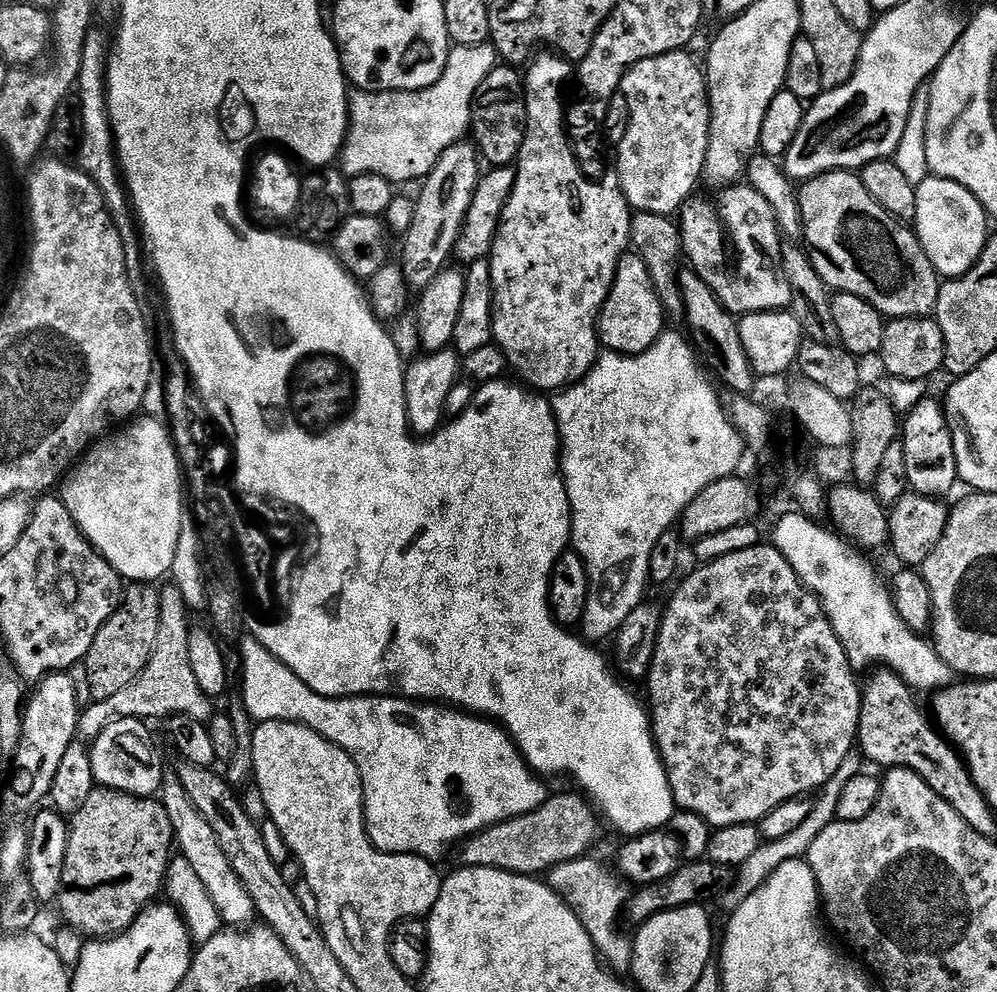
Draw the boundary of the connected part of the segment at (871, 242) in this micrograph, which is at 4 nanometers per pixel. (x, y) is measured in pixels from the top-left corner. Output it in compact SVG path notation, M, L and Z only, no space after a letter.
M844 170L848 190L848 256L834 256L832 270L848 270L848 280L834 280L834 290L854 294L877 308L886 318L931 317L936 310L942 277L934 270L926 250L907 223L892 224L891 215L871 196L855 171Z

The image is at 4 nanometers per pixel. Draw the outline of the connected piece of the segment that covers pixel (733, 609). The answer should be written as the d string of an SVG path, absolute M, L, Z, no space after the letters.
M761 542L750 550L738 550L734 554L707 561L697 572L690 573L684 584L677 586L668 609L663 609L660 637L656 640L652 667L648 669L646 677L648 692L652 695L652 738L656 741L656 751L664 763L677 809L698 814L713 829L735 824L756 824L763 816L768 816L770 810L782 806L782 802L799 800L823 788L824 783L838 770L838 766L842 766L844 759L853 755L857 743L862 684L860 680L856 681L855 675L857 673L828 620L828 613L825 612L820 597L805 588L787 558L771 543Z

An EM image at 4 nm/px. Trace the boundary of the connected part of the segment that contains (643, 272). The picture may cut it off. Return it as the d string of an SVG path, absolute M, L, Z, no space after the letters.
M625 254L620 260L616 277L612 283L612 289L606 298L604 308L600 312L598 335L603 347L609 352L619 352L621 356L642 354L650 346L654 346L656 339L666 331L664 322L666 323L664 306L656 293L654 282L651 281L650 270L647 269L646 262L637 254Z

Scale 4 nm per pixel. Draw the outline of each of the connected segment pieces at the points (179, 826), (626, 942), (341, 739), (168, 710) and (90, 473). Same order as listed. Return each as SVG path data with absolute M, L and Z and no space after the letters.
M170 776L163 781L160 801L170 817L173 837L181 857L185 858L198 874L198 878L220 913L221 921L230 926L249 925L252 922L250 920L252 918L254 920L257 915L253 900L224 856L222 848L218 846L211 826L197 812L177 777Z
M580 857L577 860L560 863L558 867L549 869L546 882L574 910L578 920L590 935L590 940L594 942L601 963L615 975L626 976L631 973L632 940L620 933L615 924L618 918L621 919L632 890L623 879L593 858Z
M250 644L244 654L246 658L242 666L240 695L253 720L257 723L262 721L292 721L295 724L304 724L307 728L313 728L315 732L322 734L322 738L326 738L331 744L336 744L342 750L346 750L346 754L350 754L350 758L358 766L364 787L364 821L368 827L368 837L372 839L372 845L382 853L437 858L436 856L442 855L451 844L453 846L459 845L474 833L481 832L483 828L489 828L501 824L502 821L513 820L514 817L530 813L540 807L546 799L545 781L528 767L528 763L524 761L524 755L520 753L520 749L512 741L512 737L500 727L499 723L493 722L491 719L481 718L471 712L457 710L452 706L441 706L436 702L405 700L399 696L345 696L343 698L320 696L318 693L303 687L298 674L294 674L294 670L290 670L262 645Z
M173 584L163 585L159 589L159 622L156 625L155 642L148 658L146 667L141 671L134 683L128 685L102 701L91 701L79 713L78 724L76 728L77 741L83 744L91 744L97 739L102 731L110 724L120 719L132 719L148 722L150 718L165 719L171 715L188 716L194 718L196 722L202 722L209 725L216 714L215 703L209 699L198 686L196 678L190 668L190 656L188 656L189 634L191 632L190 624L187 624L188 607L177 586Z
M139 420L132 422L137 424L129 423L105 435L89 447L63 481L62 499L66 510L70 510L74 522L80 527L80 532L100 555L105 556L121 578L128 582L157 582L172 571L182 526L182 506L186 503L185 485L169 429L161 421L160 425L156 420Z

